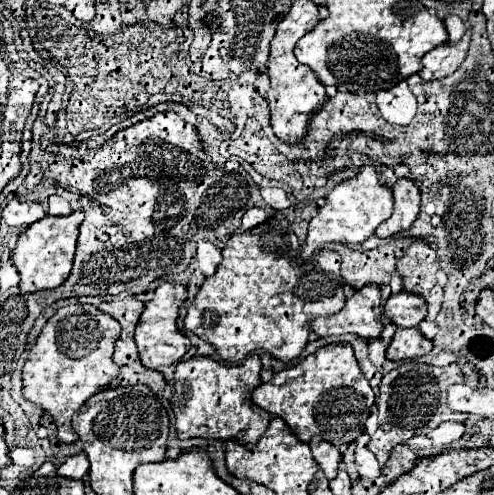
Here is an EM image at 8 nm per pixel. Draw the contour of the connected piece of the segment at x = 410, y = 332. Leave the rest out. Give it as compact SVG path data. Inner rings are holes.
M397 329L391 345L387 347L387 359L401 361L401 359L413 359L431 353L433 341L425 339L421 331L415 329Z

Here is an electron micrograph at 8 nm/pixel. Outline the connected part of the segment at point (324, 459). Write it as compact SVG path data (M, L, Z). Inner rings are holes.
M311 439L309 443L315 461L319 463L319 467L323 469L323 473L327 475L327 479L333 479L333 475L337 475L339 463L341 463L341 453L333 443L321 441L321 439Z

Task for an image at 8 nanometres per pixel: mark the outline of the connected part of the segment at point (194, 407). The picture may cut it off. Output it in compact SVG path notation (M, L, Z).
M251 355L239 365L221 365L211 357L191 357L181 361L175 369L175 381L169 391L179 439L237 439L245 447L257 445L271 421L271 415L251 401L251 391L261 385L259 373L259 355Z

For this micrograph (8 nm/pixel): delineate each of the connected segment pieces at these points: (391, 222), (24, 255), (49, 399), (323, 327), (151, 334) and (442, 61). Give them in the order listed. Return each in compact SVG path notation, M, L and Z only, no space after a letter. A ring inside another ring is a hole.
M399 179L393 187L393 199L395 199L395 211L387 221L383 221L375 229L377 237L387 239L387 237L393 237L393 235L409 229L411 223L419 215L421 193L413 179Z
M75 211L69 217L43 217L33 223L23 235L17 239L17 247L13 251L13 263L21 275L19 289L21 293L33 293L41 289L53 289L65 283L73 267L73 255L77 247L77 235L81 225L81 213Z
M85 303L61 307L43 327L29 359L23 367L23 395L51 413L59 439L75 443L77 433L71 429L71 417L95 393L103 391L117 375L113 363L113 347L119 339L121 325L101 309Z
M367 285L351 295L337 315L317 317L311 323L311 331L319 337L337 337L355 333L363 339L379 339L383 331L383 307L379 287Z
M163 283L155 289L153 299L145 305L145 311L135 327L135 343L139 347L139 359L145 367L161 371L167 365L175 365L181 361L181 357L191 349L189 337L185 337L177 329L177 315L179 307L187 299L187 287L181 283Z
M465 31L463 39L457 45L443 43L437 49L429 51L423 59L423 69L419 71L419 77L423 81L435 81L435 79L443 79L443 77L455 73L467 55L469 35L471 35L471 31Z

